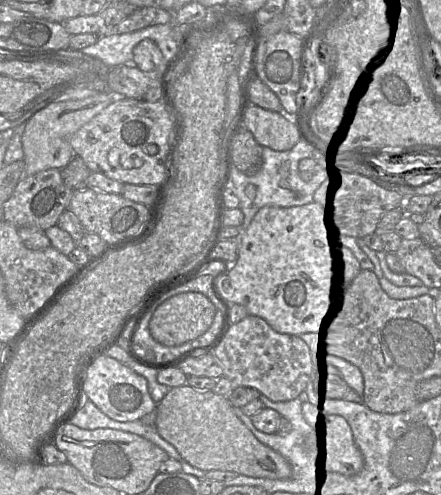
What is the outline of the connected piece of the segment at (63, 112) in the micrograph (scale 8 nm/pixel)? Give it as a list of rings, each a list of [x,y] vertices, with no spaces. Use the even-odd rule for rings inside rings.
[[[95,91],[95,93],[83,99],[50,102],[37,111],[25,123],[22,135],[25,176],[52,168],[63,169],[66,167],[75,156],[70,145],[70,137],[111,104],[115,97],[117,96],[111,94],[110,91]]]

